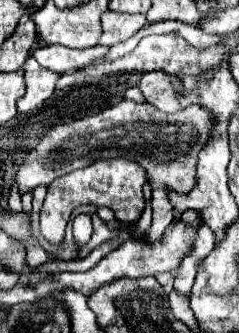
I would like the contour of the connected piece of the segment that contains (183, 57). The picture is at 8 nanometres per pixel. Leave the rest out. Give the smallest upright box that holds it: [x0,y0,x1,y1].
[97,34,223,74]

